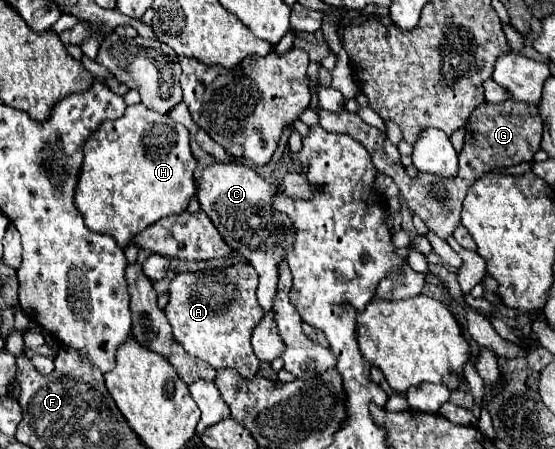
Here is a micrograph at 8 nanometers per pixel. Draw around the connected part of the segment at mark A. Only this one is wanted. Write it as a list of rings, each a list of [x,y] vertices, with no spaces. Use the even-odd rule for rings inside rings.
[[[236,262],[226,268],[216,268],[216,270],[200,270],[200,272],[182,272],[170,282],[168,290],[168,304],[164,308],[166,318],[172,326],[174,338],[184,346],[184,350],[192,356],[198,356],[206,364],[214,366],[214,370],[220,368],[234,368],[238,370],[244,378],[254,378],[258,372],[258,358],[250,346],[250,334],[254,326],[264,318],[264,310],[258,304],[256,298],[256,288],[258,288],[258,274],[248,262]]]

